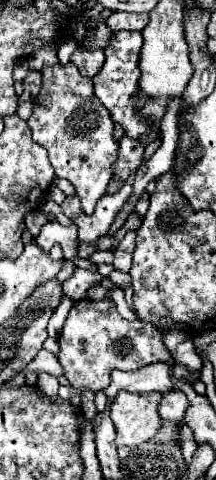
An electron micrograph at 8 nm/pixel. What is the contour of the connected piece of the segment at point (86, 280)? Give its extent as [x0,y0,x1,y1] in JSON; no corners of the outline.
[63,269,99,301]

